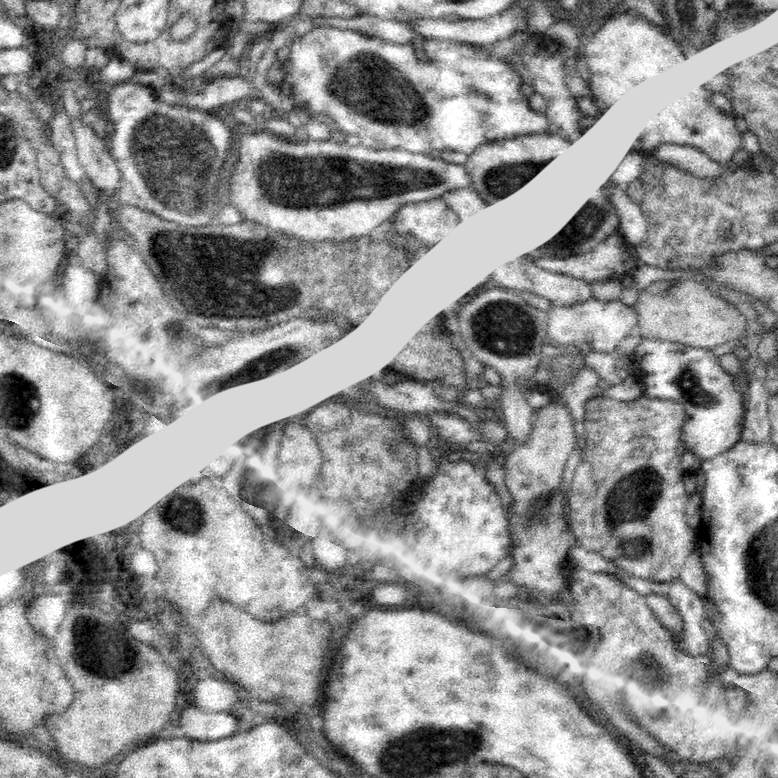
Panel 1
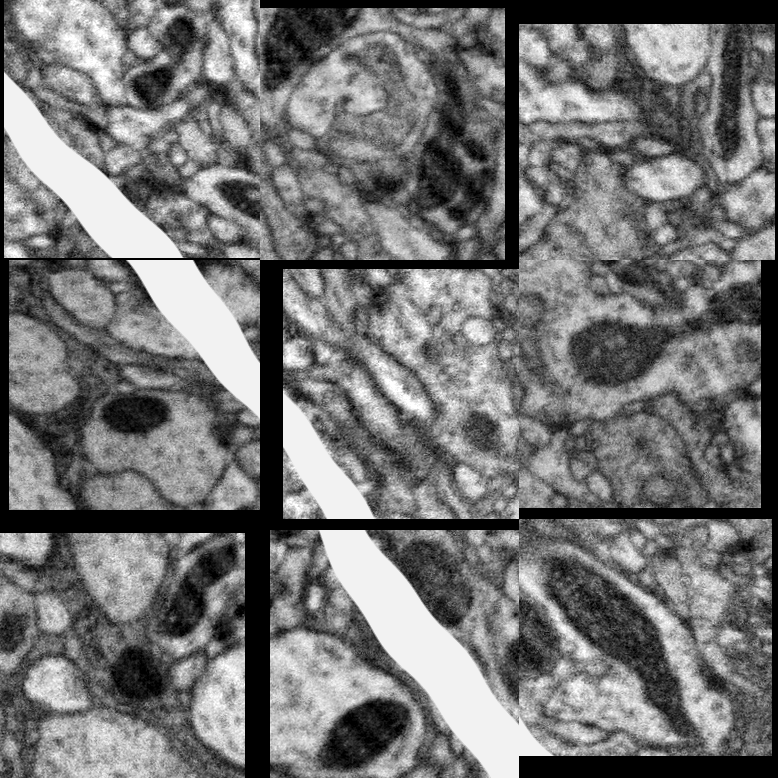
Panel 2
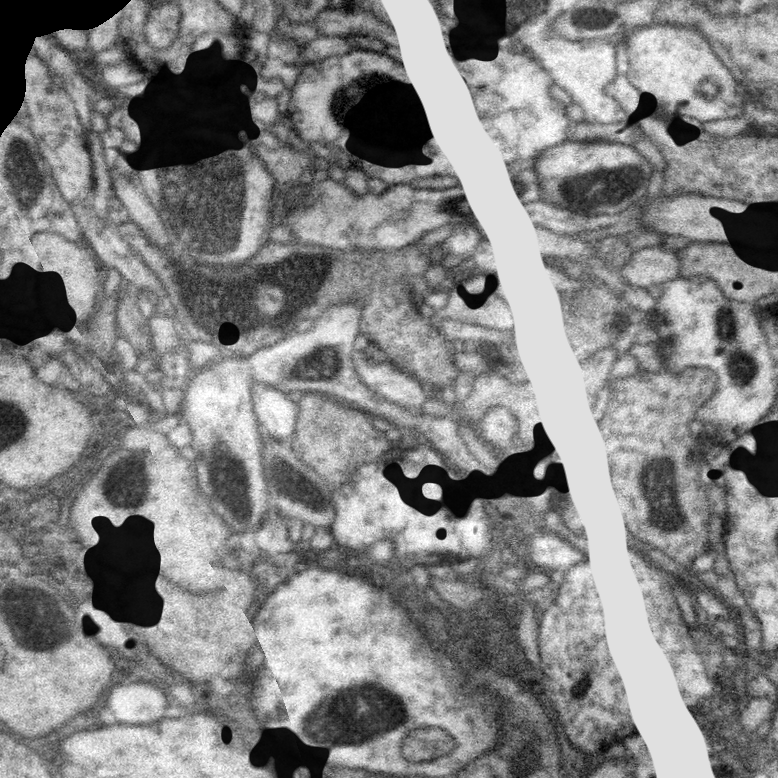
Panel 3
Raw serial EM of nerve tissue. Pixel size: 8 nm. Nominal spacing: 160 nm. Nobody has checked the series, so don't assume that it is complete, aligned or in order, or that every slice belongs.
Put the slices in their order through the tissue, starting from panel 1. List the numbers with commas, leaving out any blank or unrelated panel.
1, 3, 2

